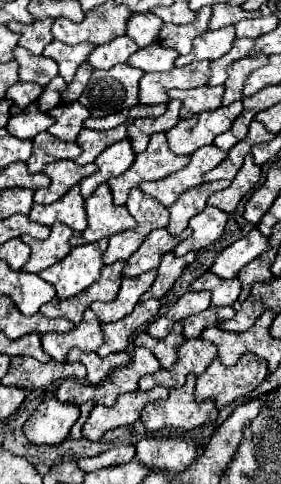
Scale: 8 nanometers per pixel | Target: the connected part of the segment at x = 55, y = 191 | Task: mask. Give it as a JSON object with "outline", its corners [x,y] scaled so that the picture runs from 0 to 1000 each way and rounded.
{"outline":[[[189,333],[174,337],[153,357],[181,370],[181,382],[160,390],[125,395],[125,419],[174,424],[210,415],[260,382],[274,382],[288,370],[331,362],[345,353],[345,341],[274,341],[267,333]]]}

